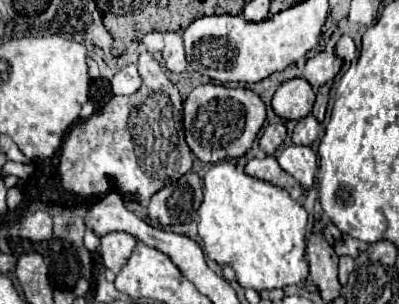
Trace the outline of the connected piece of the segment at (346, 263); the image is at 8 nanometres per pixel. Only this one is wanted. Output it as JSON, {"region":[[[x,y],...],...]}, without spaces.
{"region":[[[342,256],[340,258],[340,284],[342,286],[348,282],[348,276],[352,270],[354,270],[354,260],[350,256]]]}

